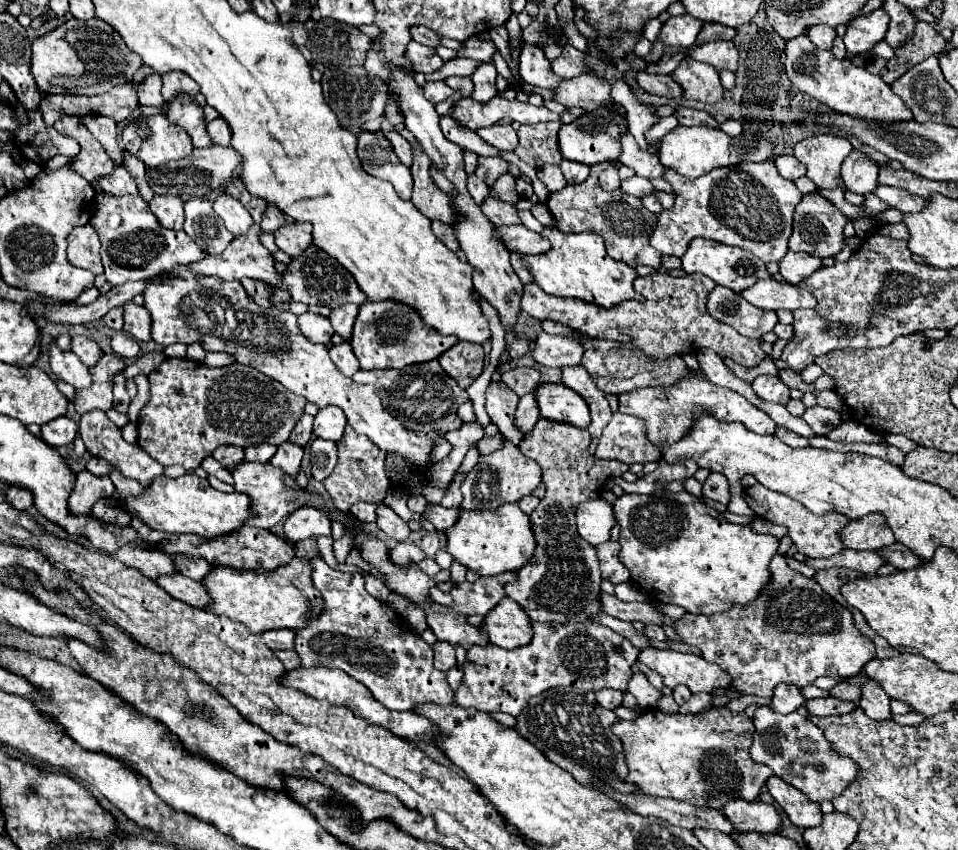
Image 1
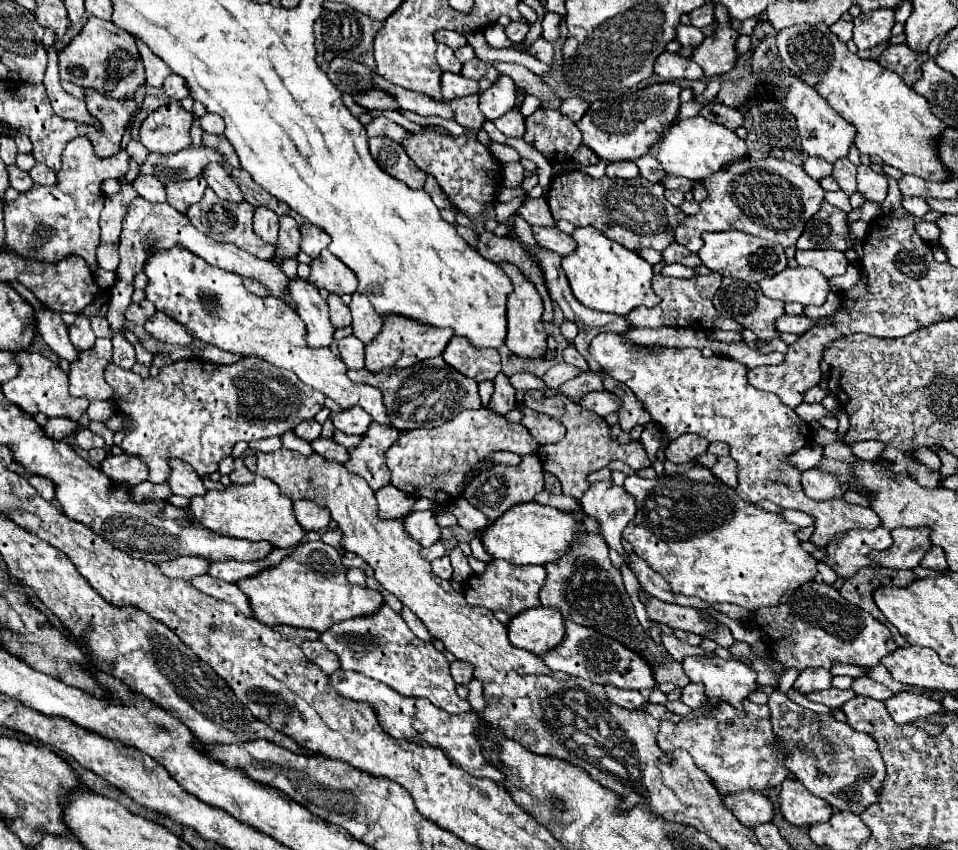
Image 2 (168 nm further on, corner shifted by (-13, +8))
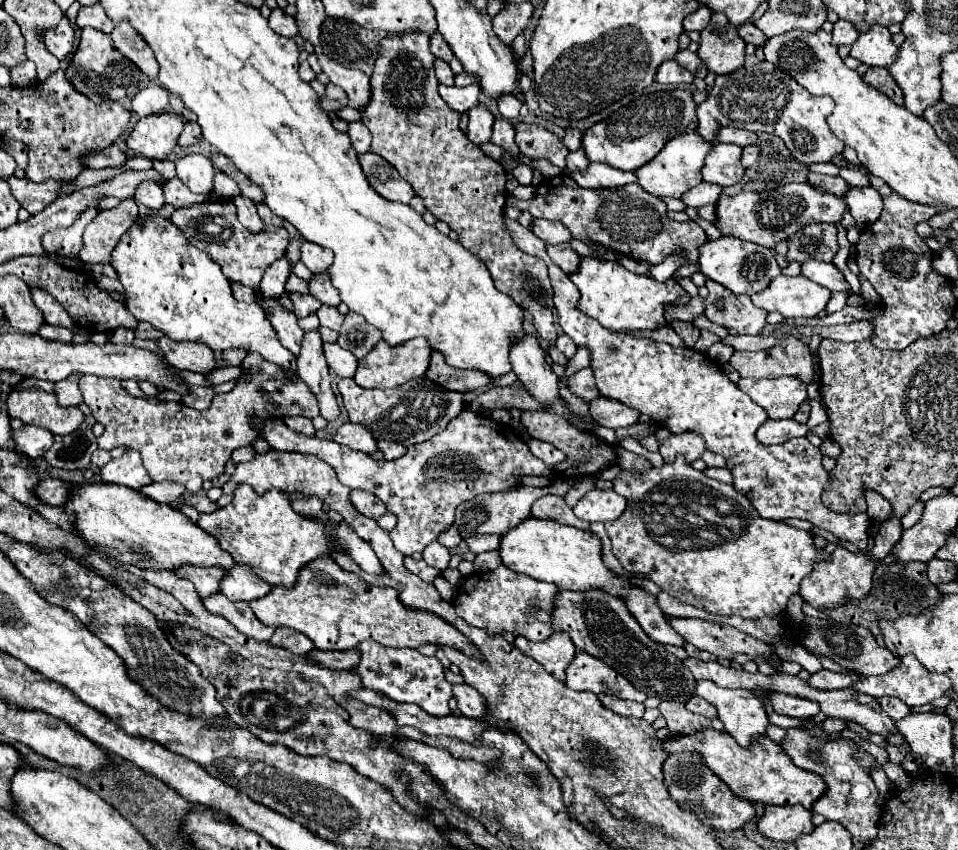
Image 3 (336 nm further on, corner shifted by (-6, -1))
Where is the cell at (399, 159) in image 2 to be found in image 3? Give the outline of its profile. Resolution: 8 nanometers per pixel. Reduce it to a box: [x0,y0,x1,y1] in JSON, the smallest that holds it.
[358,153,414,203]

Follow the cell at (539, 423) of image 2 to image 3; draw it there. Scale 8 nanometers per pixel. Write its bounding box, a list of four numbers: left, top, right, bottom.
[528,439,564,467]

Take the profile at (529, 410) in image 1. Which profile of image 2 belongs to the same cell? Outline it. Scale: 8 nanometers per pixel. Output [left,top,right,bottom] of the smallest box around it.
[543,362,581,396]

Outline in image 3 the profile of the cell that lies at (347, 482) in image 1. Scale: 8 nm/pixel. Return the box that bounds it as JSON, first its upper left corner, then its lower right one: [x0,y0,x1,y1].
[378,441,406,459]

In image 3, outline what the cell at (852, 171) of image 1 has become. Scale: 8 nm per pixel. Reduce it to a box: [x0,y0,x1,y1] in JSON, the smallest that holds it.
[846,185,882,227]

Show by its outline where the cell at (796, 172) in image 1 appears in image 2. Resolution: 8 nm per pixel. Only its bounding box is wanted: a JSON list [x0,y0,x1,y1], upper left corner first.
[803,156,833,180]

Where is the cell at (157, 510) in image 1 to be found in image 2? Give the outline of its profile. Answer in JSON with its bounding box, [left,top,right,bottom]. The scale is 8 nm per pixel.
[185,478,303,548]

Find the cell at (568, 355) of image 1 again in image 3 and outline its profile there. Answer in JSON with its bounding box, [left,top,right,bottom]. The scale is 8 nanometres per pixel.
[506,219,870,551]

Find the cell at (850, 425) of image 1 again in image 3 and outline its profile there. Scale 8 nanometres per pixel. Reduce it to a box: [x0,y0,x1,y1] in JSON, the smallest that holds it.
[808,399,828,427]

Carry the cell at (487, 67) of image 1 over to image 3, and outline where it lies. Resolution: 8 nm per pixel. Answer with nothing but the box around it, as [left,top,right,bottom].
[466,107,494,145]

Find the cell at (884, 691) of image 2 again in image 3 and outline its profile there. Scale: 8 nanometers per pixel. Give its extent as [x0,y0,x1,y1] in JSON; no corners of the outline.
[886,697,910,721]

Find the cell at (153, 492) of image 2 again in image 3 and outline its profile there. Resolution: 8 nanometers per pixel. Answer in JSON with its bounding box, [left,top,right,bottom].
[140,483,186,503]

